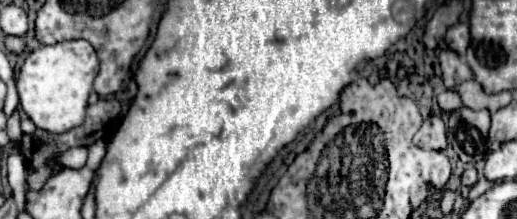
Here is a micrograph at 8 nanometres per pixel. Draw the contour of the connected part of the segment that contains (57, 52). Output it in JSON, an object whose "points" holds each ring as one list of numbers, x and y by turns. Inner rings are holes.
{"points":[[66,40,52,46,40,46,26,58,16,80,20,106,38,128,54,134,68,132,84,120,96,74,98,56,86,40]]}

